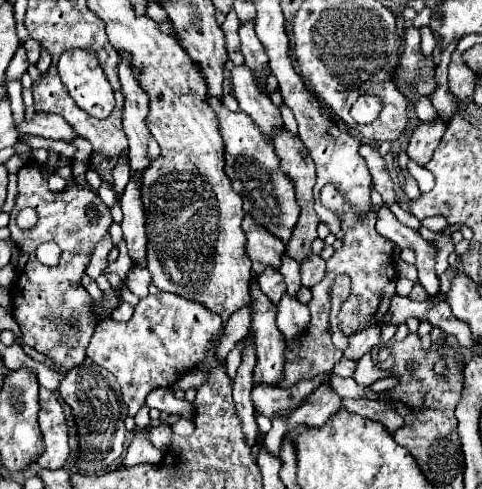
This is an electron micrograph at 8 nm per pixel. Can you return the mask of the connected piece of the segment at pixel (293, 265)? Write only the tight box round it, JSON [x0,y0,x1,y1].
[280,255,302,297]

